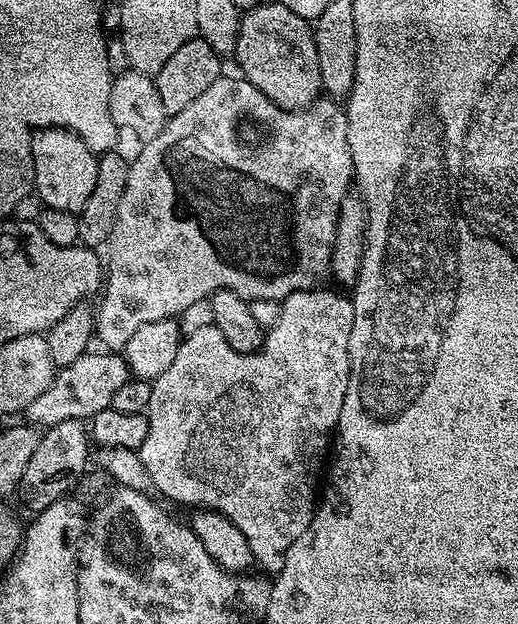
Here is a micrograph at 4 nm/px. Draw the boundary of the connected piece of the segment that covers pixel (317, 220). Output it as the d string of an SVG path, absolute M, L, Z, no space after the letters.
M223 76L216 80L216 84L212 84L212 88L207 88L204 96L196 96L196 100L192 100L192 104L188 104L188 108L184 108L180 112L169 115L166 120L166 127L161 130L157 136L150 142L145 143L141 147L142 151L138 154L138 159L135 162L129 163L130 171L128 172L128 184L124 188L124 200L120 200L120 212L116 216L116 224L114 225L114 235L111 236L108 243L108 251L110 250L110 266L108 262L108 273L104 278L104 293L101 295L102 307L96 310L96 338L103 342L105 349L110 352L118 352L126 347L128 339L135 334L136 328L140 328L143 324L152 324L152 320L160 320L161 318L174 318L181 315L184 310L189 308L201 298L209 298L216 290L231 290L237 294L241 294L247 300L259 298L260 300L272 300L273 302L284 300L292 292L300 292L301 290L313 290L321 287L322 282L327 280L331 273L330 258L333 256L334 237L337 234L337 220L340 212L341 202L346 197L351 189L352 183L355 181L354 165L352 164L352 152L348 144L348 124L346 123L346 111L333 98L322 96L318 101L313 102L311 106L304 110L281 110L276 103L268 100L268 96L264 96L264 92L260 92L256 87L247 82L241 76L229 78Z

